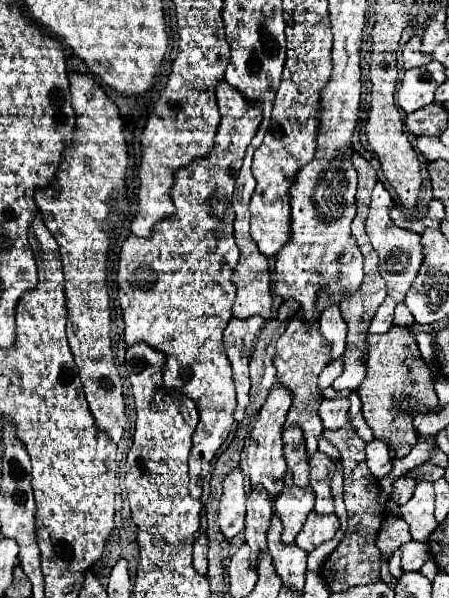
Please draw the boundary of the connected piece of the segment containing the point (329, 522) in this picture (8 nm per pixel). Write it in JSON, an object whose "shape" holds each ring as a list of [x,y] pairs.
{"shape":[[[311,512],[311,514],[307,516],[305,526],[303,526],[301,532],[297,534],[295,544],[297,544],[299,548],[303,548],[305,552],[311,552],[311,550],[315,550],[319,544],[331,540],[337,530],[339,530],[339,518],[337,518],[335,514],[321,516],[321,514]]]}

